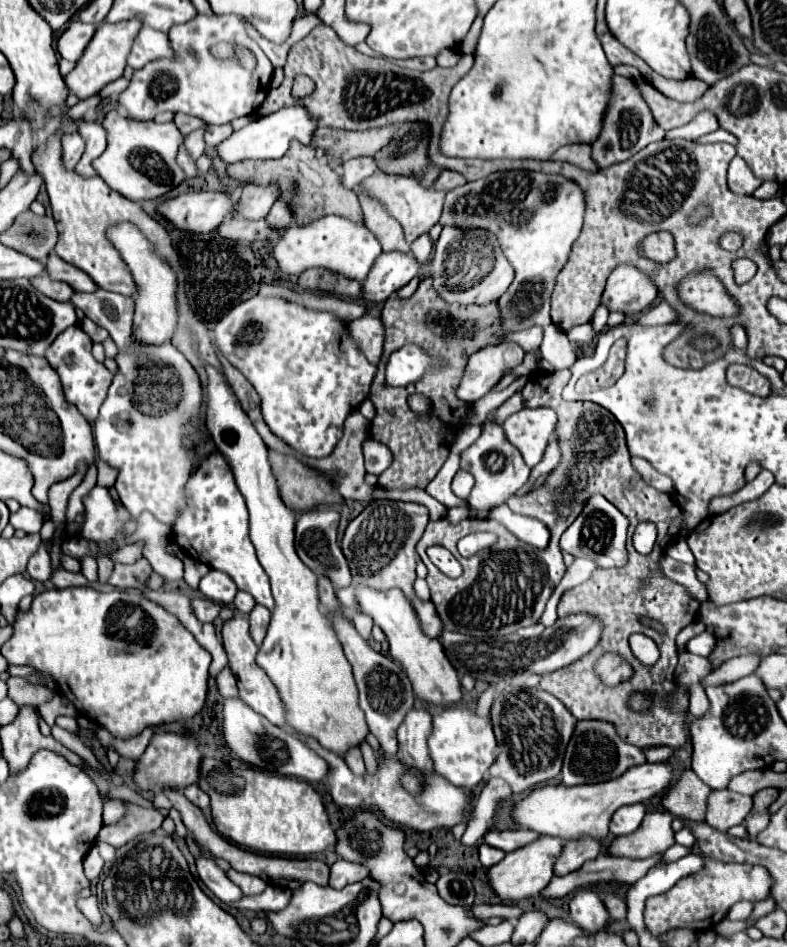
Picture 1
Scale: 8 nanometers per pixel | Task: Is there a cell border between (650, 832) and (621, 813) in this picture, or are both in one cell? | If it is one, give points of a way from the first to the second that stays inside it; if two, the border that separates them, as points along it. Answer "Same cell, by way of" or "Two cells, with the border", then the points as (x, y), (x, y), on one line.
Two cells, with the border (617, 837), (630, 835), (632, 834), (632, 832), (637, 831), (637, 829), (641, 827), (643, 819), (645, 819), (645, 815), (648, 813)

